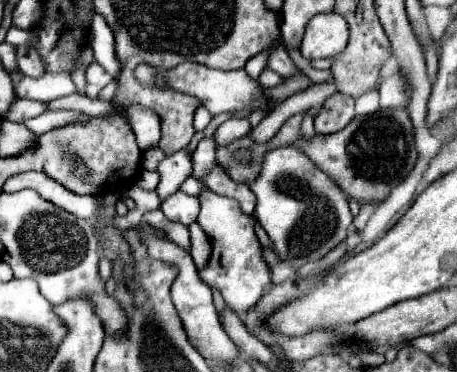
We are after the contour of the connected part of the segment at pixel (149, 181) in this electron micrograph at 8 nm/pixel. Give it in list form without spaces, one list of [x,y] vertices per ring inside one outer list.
[[[142,170],[138,180],[136,180],[136,184],[144,190],[156,190],[158,182],[160,182],[160,174],[158,172],[148,172],[148,170]]]

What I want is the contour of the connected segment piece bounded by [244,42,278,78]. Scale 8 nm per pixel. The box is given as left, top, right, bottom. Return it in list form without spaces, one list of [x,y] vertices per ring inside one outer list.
[[[274,42],[270,48],[266,48],[264,52],[260,52],[260,54],[256,54],[252,60],[248,60],[248,64],[246,64],[246,72],[248,72],[248,76],[252,76],[252,78],[258,78],[260,76],[260,72],[266,68],[266,64],[268,64],[268,56],[270,56],[270,52],[274,50],[278,46],[278,42]]]

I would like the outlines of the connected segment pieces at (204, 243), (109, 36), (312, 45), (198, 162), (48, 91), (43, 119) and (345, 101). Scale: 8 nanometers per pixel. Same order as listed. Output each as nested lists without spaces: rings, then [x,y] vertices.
[[[192,222],[188,228],[190,228],[190,238],[192,238],[192,258],[194,258],[194,264],[196,264],[196,268],[204,268],[208,258],[210,258],[210,252],[212,252],[210,240],[204,234],[204,230],[200,228],[198,222]]]
[[[96,14],[92,20],[92,28],[90,28],[90,46],[94,48],[94,58],[96,62],[110,74],[110,76],[118,76],[120,74],[120,64],[116,64],[116,56],[114,56],[114,34],[110,30],[110,26],[106,24],[104,16]]]
[[[338,12],[316,14],[306,28],[300,52],[304,58],[332,58],[338,56],[348,44],[348,22]]]
[[[204,138],[196,152],[192,154],[192,162],[194,162],[194,170],[192,174],[206,174],[206,168],[212,168],[216,164],[216,152],[214,152],[214,140],[212,138]]]
[[[48,72],[40,80],[30,80],[22,78],[14,86],[18,98],[28,98],[28,100],[54,100],[58,96],[66,96],[70,92],[76,92],[74,82],[70,80],[68,72]]]
[[[44,112],[36,118],[26,118],[24,124],[28,130],[40,134],[40,132],[48,132],[48,128],[56,128],[60,124],[70,124],[76,118],[80,120],[82,114],[80,112]]]
[[[334,92],[324,100],[318,116],[314,118],[314,128],[318,134],[332,134],[342,130],[354,118],[354,98],[342,92]]]

